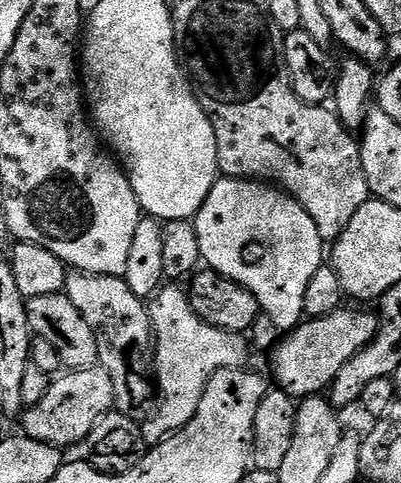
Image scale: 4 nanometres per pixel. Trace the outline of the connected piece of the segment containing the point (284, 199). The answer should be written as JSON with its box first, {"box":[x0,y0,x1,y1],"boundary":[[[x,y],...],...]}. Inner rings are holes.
{"box":[194,178,324,333],"boundary":[[[219,178],[194,222],[201,260],[214,272],[254,293],[261,310],[282,333],[305,320],[306,287],[324,265],[324,240],[295,198],[257,180]]]}

